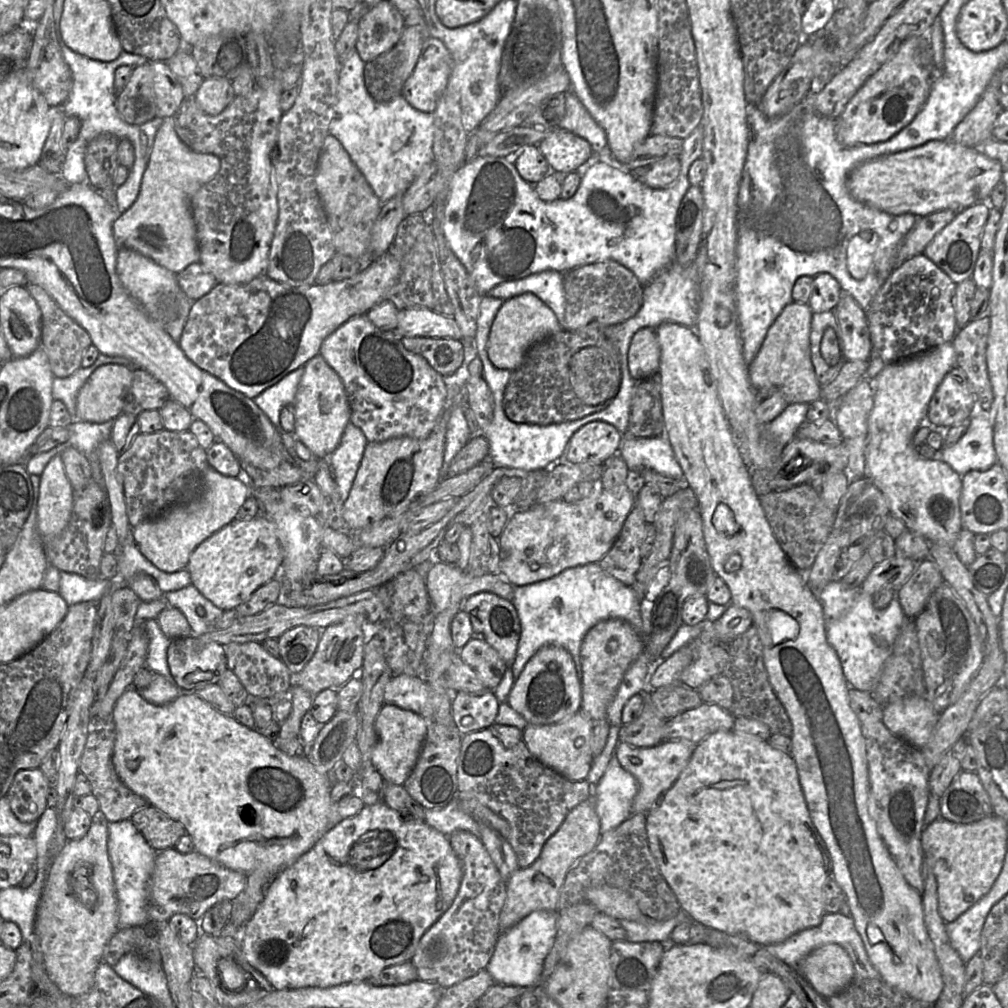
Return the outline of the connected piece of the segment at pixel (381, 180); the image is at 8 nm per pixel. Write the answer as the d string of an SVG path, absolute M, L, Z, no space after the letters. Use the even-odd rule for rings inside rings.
M355 49L343 62L340 62L337 102L333 108L329 135L334 136L342 144L377 197L382 203L386 203L395 195L403 194L422 170L432 162L434 113L422 112L413 108L401 94L387 102L375 101L365 87L364 66L365 62Z

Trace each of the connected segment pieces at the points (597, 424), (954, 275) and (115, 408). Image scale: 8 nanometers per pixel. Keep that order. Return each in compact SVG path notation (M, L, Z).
M600 420L589 422L571 436L563 460L603 464L618 453L622 439L623 434L613 425Z
M975 203L957 211L954 219L939 231L926 245L924 254L955 283L971 279L978 254L981 250L981 236L990 209L983 203Z
M121 364L99 366L77 395L76 419L91 423L115 420L123 413L134 367Z

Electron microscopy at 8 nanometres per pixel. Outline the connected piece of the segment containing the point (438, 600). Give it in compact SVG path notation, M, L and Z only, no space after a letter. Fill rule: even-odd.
M435 561L425 577L432 613L438 614L451 604L459 604L479 592L491 592L512 602L514 586L498 574L472 576L456 565Z

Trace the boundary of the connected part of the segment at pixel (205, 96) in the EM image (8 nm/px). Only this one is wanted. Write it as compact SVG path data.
M223 77L204 79L193 96L199 108L209 115L222 112L235 97L232 82Z

